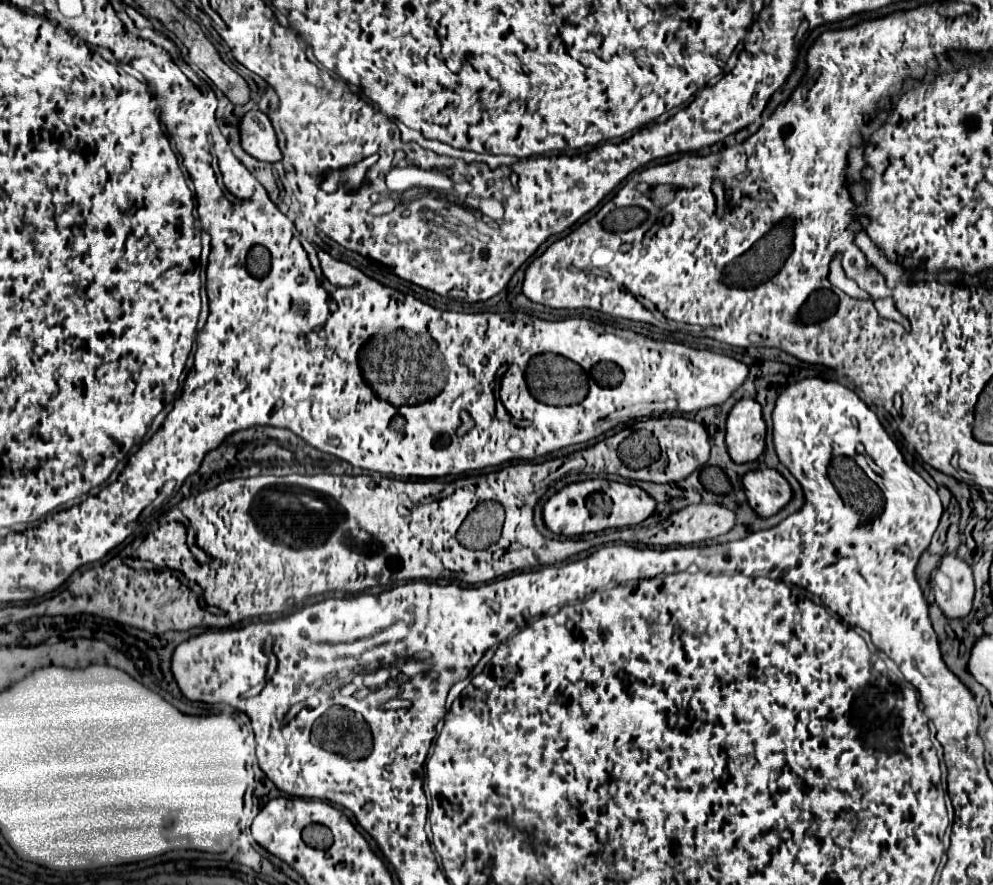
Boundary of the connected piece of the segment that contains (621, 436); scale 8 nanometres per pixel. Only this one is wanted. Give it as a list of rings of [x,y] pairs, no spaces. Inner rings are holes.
[[[683,417],[639,421],[633,427],[599,441],[597,445],[593,445],[593,449],[587,449],[587,473],[613,473],[633,481],[653,481],[653,483],[681,481],[687,475],[691,475],[693,469],[701,469],[707,461],[709,461],[709,435],[705,427],[699,425],[697,421],[689,421]],[[681,441],[683,443],[687,441],[687,447],[679,445]],[[651,459],[655,471],[649,471]]]

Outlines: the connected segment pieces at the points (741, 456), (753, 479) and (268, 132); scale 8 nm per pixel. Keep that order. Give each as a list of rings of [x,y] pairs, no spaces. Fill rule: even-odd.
[[[741,399],[727,419],[727,447],[735,463],[755,461],[765,451],[765,421],[761,405],[753,399]]]
[[[775,469],[749,471],[743,477],[743,489],[749,507],[763,519],[781,511],[791,499],[789,483]]]
[[[259,109],[249,111],[241,119],[241,145],[251,157],[259,161],[281,161],[281,149],[277,145],[277,135],[271,125],[271,119]]]

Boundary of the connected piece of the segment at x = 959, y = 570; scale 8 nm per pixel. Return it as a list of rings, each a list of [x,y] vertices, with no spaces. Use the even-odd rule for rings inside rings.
[[[945,555],[931,577],[935,603],[947,619],[963,619],[973,609],[973,575],[971,567],[957,555]]]

